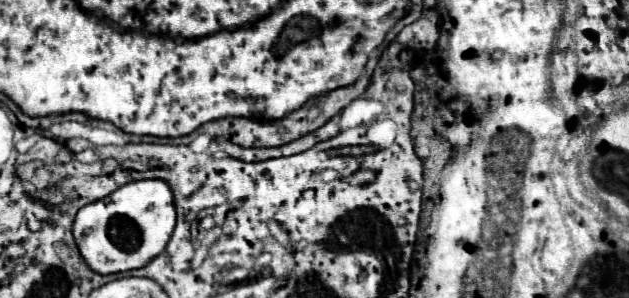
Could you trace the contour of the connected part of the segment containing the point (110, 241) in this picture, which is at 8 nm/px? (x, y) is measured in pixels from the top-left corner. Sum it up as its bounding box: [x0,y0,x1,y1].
[73,180,177,274]

